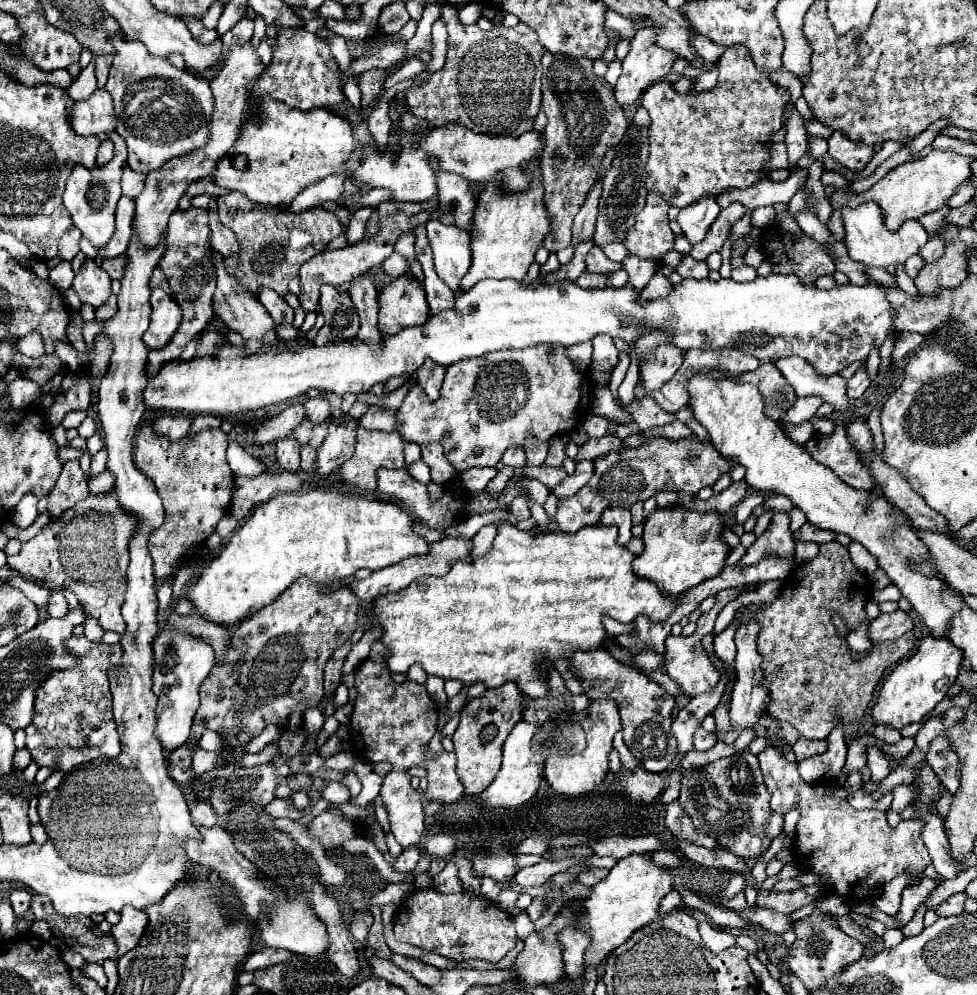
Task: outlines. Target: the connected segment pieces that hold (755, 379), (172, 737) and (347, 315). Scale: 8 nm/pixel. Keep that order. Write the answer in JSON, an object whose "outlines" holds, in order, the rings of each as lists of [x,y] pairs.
{"outlines":[[[[761,363],[759,369],[755,369],[751,373],[743,373],[739,377],[739,381],[757,385],[757,389],[763,397],[765,415],[775,421],[781,421],[783,413],[787,413],[787,409],[791,407],[791,401],[797,399],[795,389],[791,389],[791,385],[787,385],[787,379],[771,363]]],[[[161,631],[153,643],[155,651],[155,673],[153,673],[153,691],[159,697],[155,709],[155,737],[159,739],[165,751],[173,751],[189,739],[189,729],[199,707],[199,685],[209,675],[215,665],[213,649],[201,639],[181,635],[177,631]]],[[[322,285],[319,306],[324,324],[313,340],[315,346],[321,347],[330,340],[356,337],[360,320],[349,295],[341,295],[333,285]]]]}

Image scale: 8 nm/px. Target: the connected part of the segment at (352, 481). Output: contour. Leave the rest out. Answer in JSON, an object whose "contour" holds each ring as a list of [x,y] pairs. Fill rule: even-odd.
{"contour":[[[361,425],[357,427],[357,445],[355,445],[355,455],[339,469],[339,481],[349,485],[355,493],[373,493],[377,489],[377,469],[387,467],[387,469],[401,469],[405,467],[403,459],[403,439],[397,431],[385,433],[385,431],[367,431]]]}

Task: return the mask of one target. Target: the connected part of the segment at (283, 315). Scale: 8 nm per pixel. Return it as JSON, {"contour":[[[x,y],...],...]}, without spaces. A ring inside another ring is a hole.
{"contour":[[[261,289],[259,301],[269,309],[269,315],[275,319],[275,323],[283,325],[293,323],[293,309],[273,289]]]}

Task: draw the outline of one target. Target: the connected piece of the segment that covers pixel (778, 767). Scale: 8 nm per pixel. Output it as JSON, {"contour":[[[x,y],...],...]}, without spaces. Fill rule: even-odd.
{"contour":[[[767,749],[759,755],[761,771],[763,771],[763,781],[771,793],[771,809],[777,813],[787,813],[793,809],[793,805],[799,805],[801,809],[801,819],[797,823],[797,837],[795,837],[795,849],[793,853],[801,853],[801,865],[813,873],[821,875],[831,875],[831,887],[835,887],[835,893],[841,897],[851,897],[863,899],[867,897],[869,891],[881,887],[883,883],[895,879],[903,871],[917,873],[917,877],[923,877],[923,869],[931,863],[929,853],[921,841],[921,829],[923,823],[919,821],[901,821],[895,829],[887,825],[887,817],[883,811],[869,809],[869,811],[857,811],[853,809],[847,801],[839,801],[833,791],[835,787],[829,783],[805,783],[799,777],[797,763],[787,763],[777,749]]]}

